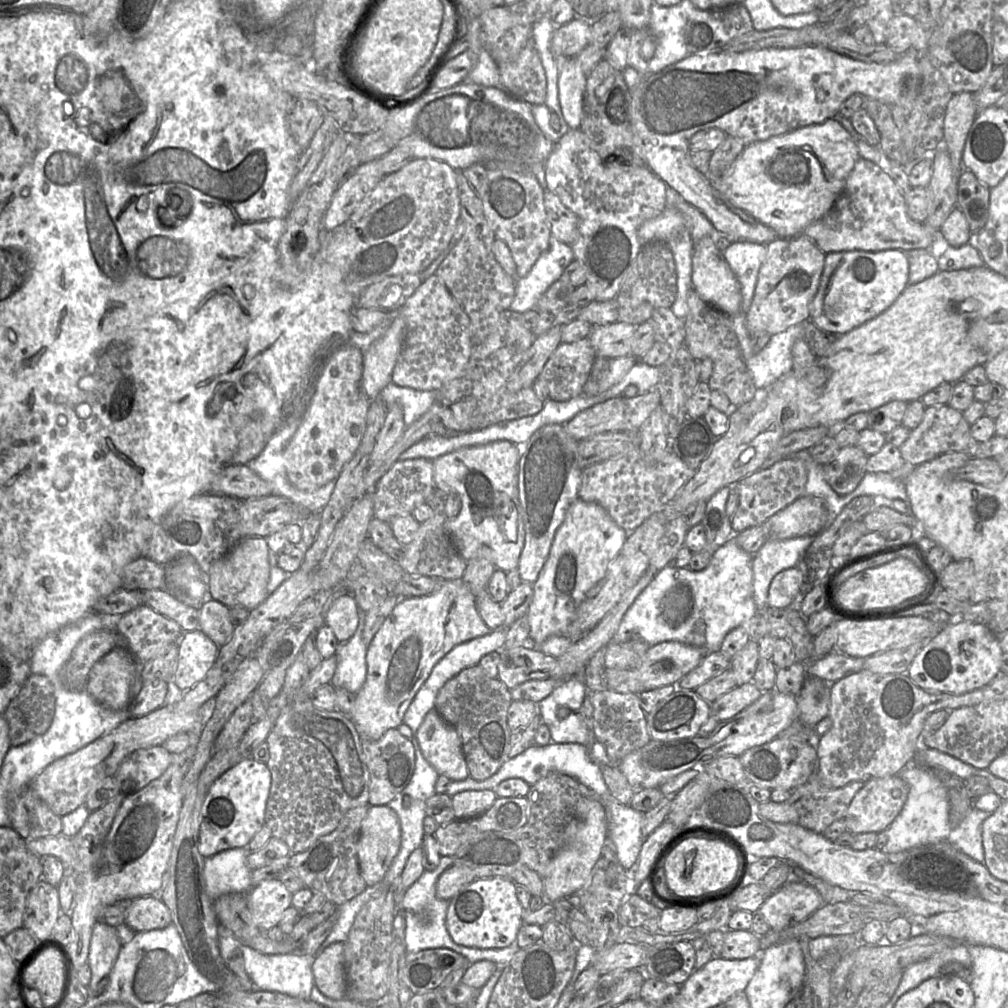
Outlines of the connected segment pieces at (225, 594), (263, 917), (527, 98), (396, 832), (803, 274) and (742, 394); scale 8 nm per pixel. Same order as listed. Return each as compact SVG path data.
M246 537L210 566L210 594L213 600L227 607L244 607L251 610L268 597L269 577L269 547L266 538Z
M278 879L262 881L247 893L248 909L261 932L279 925L284 913L293 908L293 896Z
M532 37L514 61L499 64L498 69L501 88L511 96L530 105L545 102L546 74Z
M389 805L369 806L362 822L358 842L358 861L361 875L368 886L381 882L397 856L401 845L401 823L397 813Z
M797 235L769 243L758 274L754 298L746 314L746 328L751 336L764 330L770 335L810 320L809 305L819 288L826 254L808 237Z
M693 288L688 292L687 304L685 344L695 359L710 358L713 361L713 373L708 381L710 389L722 391L736 406L751 401L757 388L742 357L732 317L707 304Z

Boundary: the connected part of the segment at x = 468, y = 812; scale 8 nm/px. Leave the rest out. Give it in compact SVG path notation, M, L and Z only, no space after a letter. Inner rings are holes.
M467 790L452 797L453 807L458 819L470 819L489 810L496 798L495 790Z

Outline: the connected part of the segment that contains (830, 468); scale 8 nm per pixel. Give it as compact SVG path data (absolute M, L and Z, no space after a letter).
M855 446L840 448L834 461L823 465L824 479L837 494L849 494L865 475L868 457Z

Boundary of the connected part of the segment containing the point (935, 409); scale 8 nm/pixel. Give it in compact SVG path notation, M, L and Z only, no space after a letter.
M948 405L927 407L918 427L910 432L907 440L899 447L901 456L905 462L916 467L946 453L965 452L969 444L975 442L969 428L970 425L964 420L962 413Z

